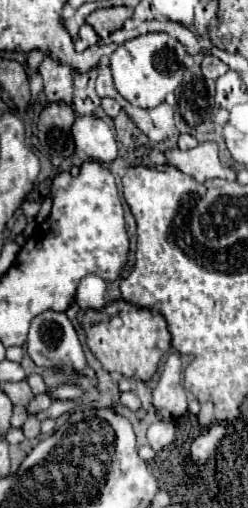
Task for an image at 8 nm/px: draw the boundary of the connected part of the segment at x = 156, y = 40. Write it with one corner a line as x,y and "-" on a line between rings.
164,31
158,33
146,33
134,39
128,39
126,43
118,45
118,49
110,55
110,69
114,77
114,85
118,93
130,101
136,107
156,107
164,101
168,93
172,93
184,75
184,57
186,47
178,43
172,35
166,35

